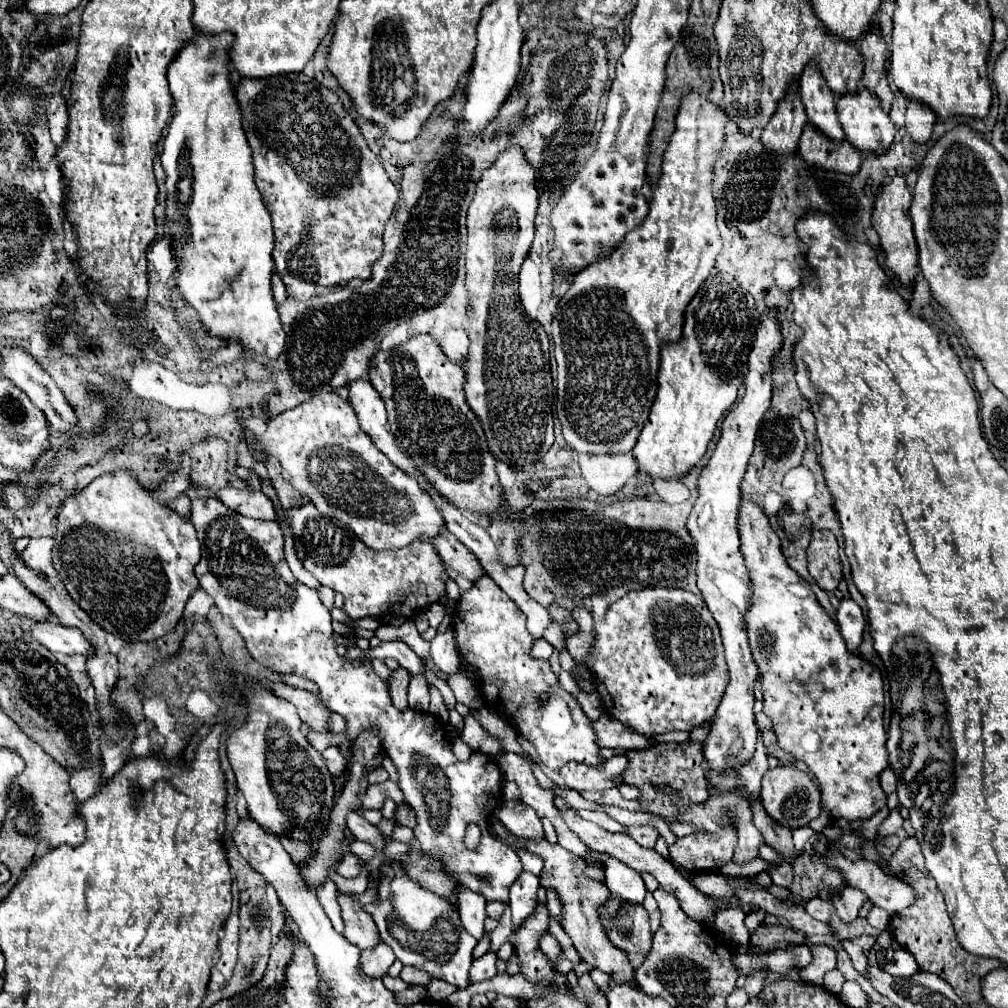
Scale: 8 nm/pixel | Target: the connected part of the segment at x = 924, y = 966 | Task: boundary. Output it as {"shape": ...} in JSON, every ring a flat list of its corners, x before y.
{"shape":[[908,838,900,844,896,854,890,858,890,870,894,872,896,878,900,878,908,886,912,886,914,896,916,896,916,902,912,906,908,906,900,914,892,916,892,920,890,920,892,936,898,940,898,944,904,950,908,950,916,958,920,970,940,974,964,1002,968,1002,968,1004,978,1002,980,1000,980,980,988,972,1000,968,1002,964,992,958,972,956,958,944,954,928,952,928,952,920,946,912,944,898,936,886,936,880,930,876,930,872,924,866,924,856,922,856,922,850,920,850,920,844,916,842,916,838]]}

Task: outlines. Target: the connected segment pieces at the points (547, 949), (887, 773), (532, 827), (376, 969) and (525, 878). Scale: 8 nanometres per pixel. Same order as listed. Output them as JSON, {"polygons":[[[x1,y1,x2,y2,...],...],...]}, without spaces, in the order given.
{"polygons":[[[548,934,546,938,544,938,544,954,548,954,548,958,552,958,552,962,556,962,558,960,558,952,560,952,560,946,558,946,558,942,556,942,556,938,552,936,552,934]],[[890,768,882,772,882,778,880,780,882,780,880,784,882,784,882,788,884,788,886,794,892,794,896,790,896,776,894,776,894,772]],[[522,800,518,802,518,808,500,806,496,810,496,816,518,838,524,838,524,840,542,840,542,838,546,838,538,814,534,812,534,808,526,806]],[[384,942,380,946,376,946,374,950,364,950,360,956,360,966,364,970,364,974,372,976,372,978,382,978,388,968,392,966,392,962,396,960,396,956,392,954,392,948,388,948]],[[522,872,520,880,516,880,516,884,512,884,510,910,512,910,512,924,514,926,524,922,524,918,528,918,528,914,532,914,532,910,536,908,538,886,540,886,538,876,534,876,530,872]]]}

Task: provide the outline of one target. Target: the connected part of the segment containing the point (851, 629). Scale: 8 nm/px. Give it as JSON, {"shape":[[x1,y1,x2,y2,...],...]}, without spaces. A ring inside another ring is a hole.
{"shape":[[842,600,836,612,836,620,844,640,848,642,848,650,856,650,862,644,862,634,866,628,864,614,854,600]]}

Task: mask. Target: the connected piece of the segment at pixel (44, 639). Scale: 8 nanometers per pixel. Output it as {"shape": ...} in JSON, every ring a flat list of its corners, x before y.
{"shape":[[16,616,8,620,12,626,20,626,26,636,40,640,52,654,80,654,80,656,94,656,92,642,76,628,64,626,57,621,51,621,51,616,44,626,36,626,36,622,26,622]]}

